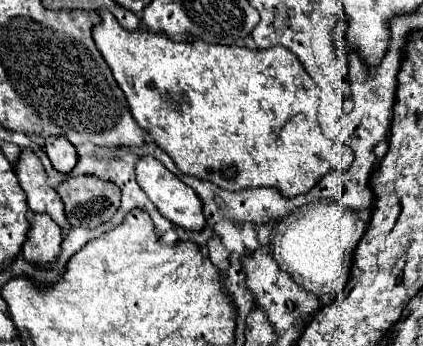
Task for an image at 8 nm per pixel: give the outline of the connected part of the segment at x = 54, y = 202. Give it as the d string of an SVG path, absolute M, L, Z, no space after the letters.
M22 147L18 161L16 161L16 175L20 179L20 187L24 189L28 197L28 207L34 213L48 213L64 231L68 227L66 215L64 215L64 205L58 193L48 185L48 175L38 159L38 155Z

